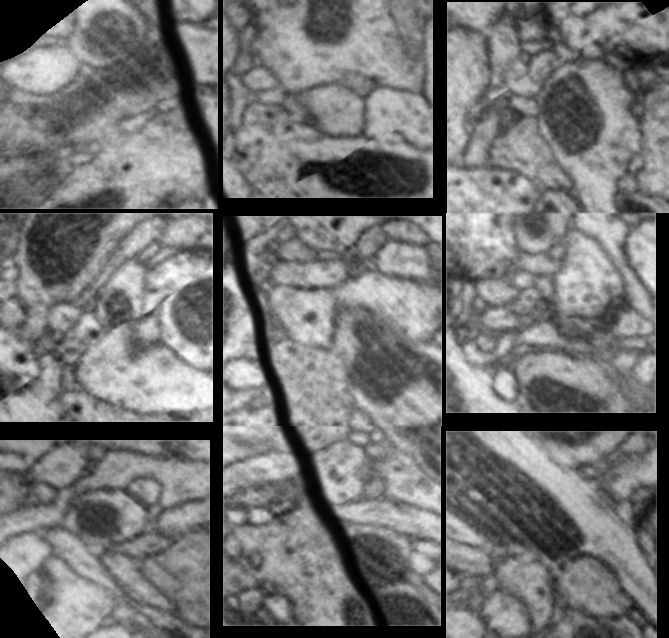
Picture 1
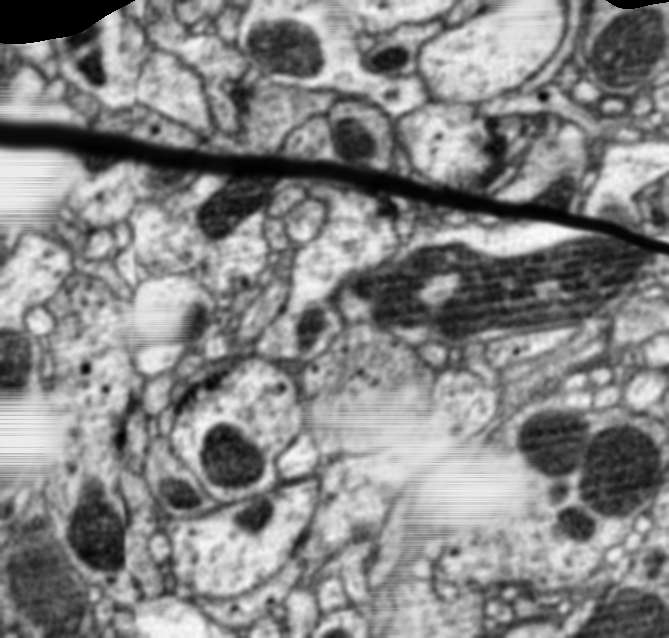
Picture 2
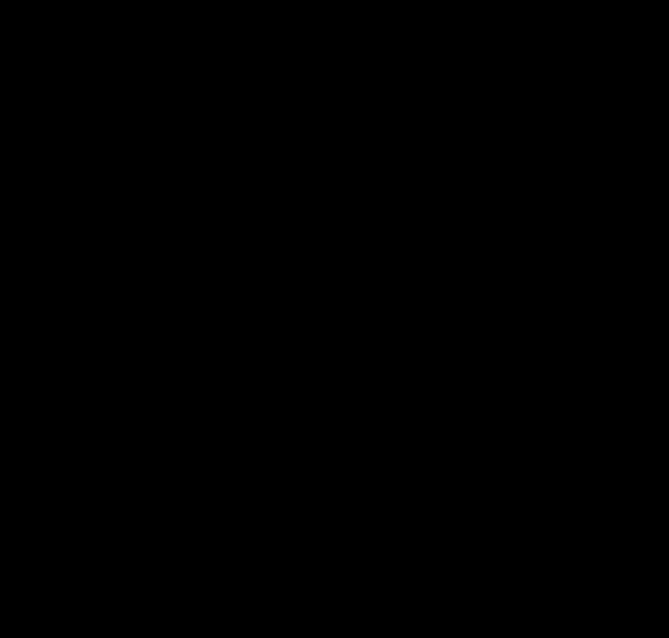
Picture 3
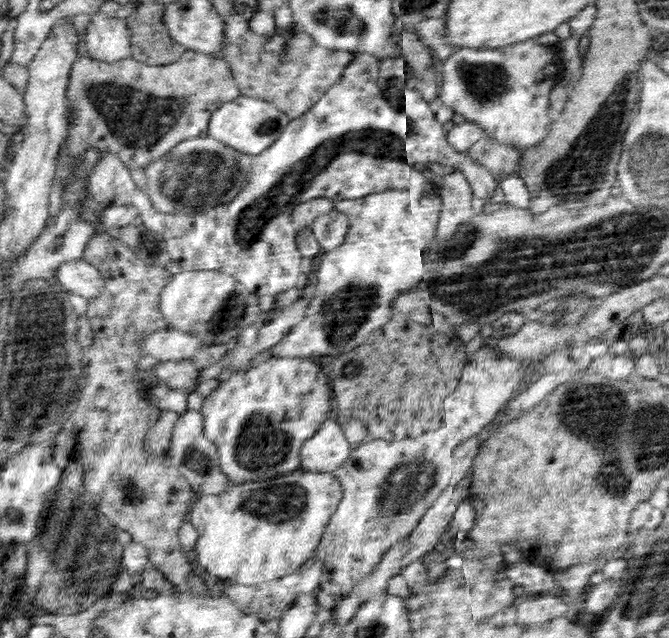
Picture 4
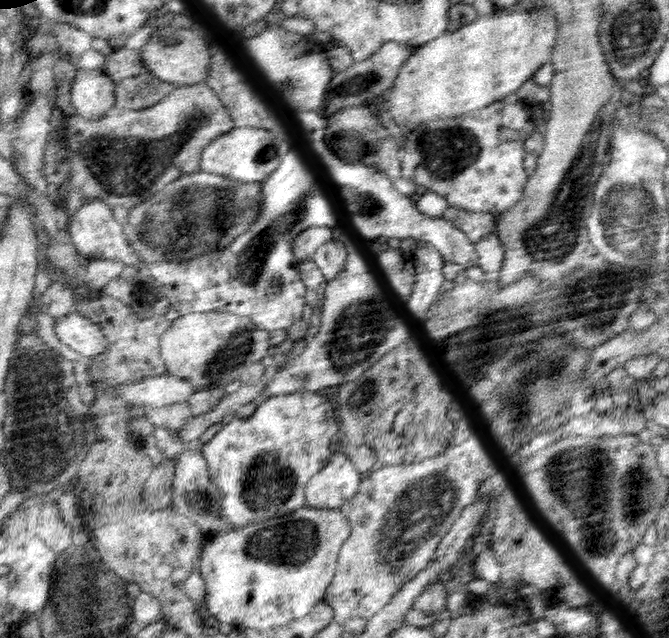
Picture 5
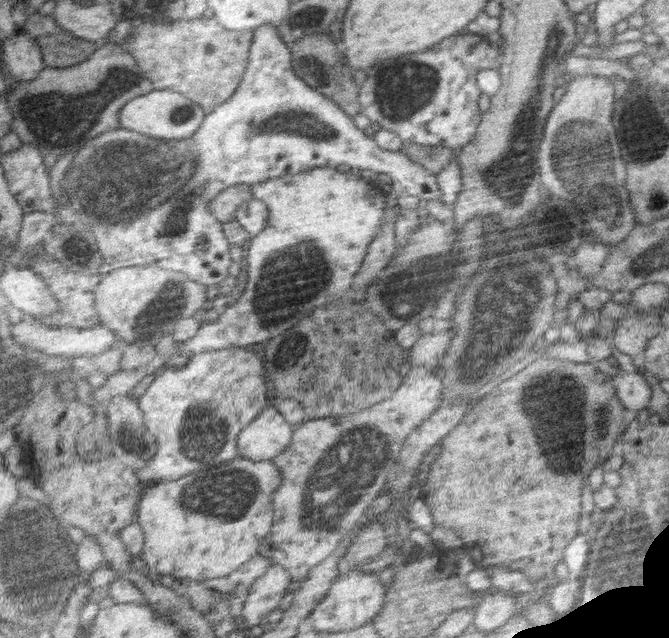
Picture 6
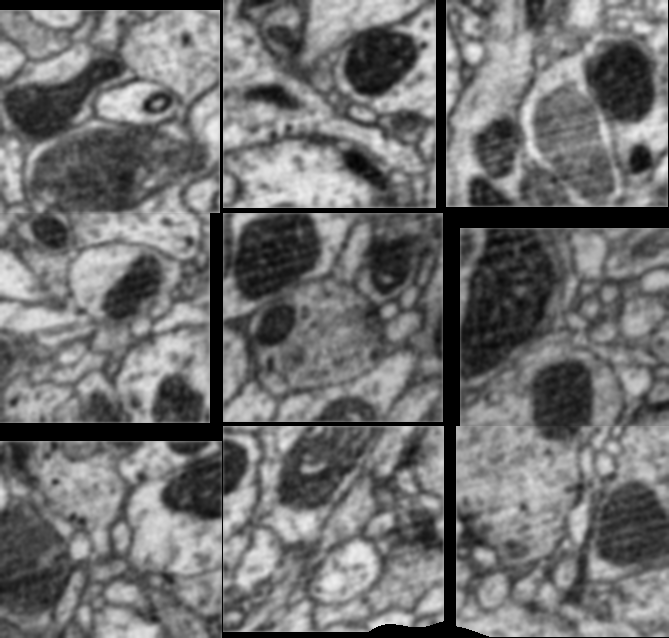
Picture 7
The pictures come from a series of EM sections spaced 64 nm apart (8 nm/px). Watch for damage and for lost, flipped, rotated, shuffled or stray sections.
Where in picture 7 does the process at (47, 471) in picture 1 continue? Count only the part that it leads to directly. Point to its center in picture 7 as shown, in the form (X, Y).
(263, 558)

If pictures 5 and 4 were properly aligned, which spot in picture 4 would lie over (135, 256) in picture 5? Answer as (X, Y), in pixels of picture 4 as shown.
(143, 208)

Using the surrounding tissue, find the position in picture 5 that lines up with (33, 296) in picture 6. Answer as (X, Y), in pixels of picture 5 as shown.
(96, 345)

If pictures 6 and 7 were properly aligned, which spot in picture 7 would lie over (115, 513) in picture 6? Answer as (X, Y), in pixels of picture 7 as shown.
(105, 508)

